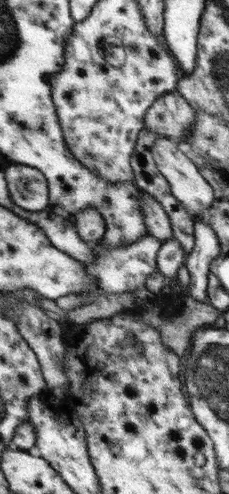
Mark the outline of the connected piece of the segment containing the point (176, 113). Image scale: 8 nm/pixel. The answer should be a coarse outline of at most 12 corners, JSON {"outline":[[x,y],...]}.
{"outline":[[178,90],[147,110],[144,129],[183,142],[195,113]]}

